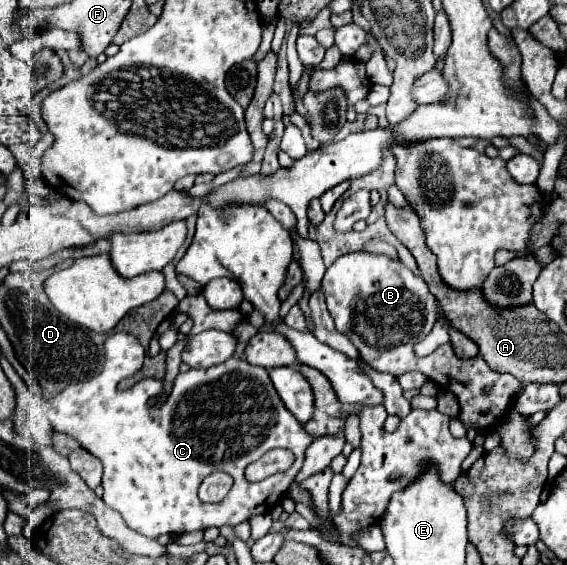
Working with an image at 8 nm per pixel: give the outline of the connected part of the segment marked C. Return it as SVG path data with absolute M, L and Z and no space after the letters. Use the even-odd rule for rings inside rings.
M112 333L104 341L104 355L106 355L106 361L102 371L80 383L68 385L62 393L58 393L48 401L46 417L50 419L56 431L72 435L92 455L96 455L102 461L104 465L102 499L108 507L116 509L122 515L122 519L130 529L146 537L158 537L162 533L182 535L182 533L208 529L208 527L238 525L254 515L268 513L288 493L296 473L304 463L306 449L314 441L314 437L284 407L264 367L256 367L246 363L244 359L230 357L226 363L220 363L216 367L188 369L186 373L178 373L178 377L174 379L172 393L168 395L164 405L148 407L150 397L160 397L162 383L154 379L152 381L146 379L146 381L138 381L128 391L118 390L118 383L122 379L128 379L142 369L146 353L140 341L130 333ZM276 447L290 449L296 455L294 465L288 471L276 473L264 481L256 481L256 483L246 481L244 477L246 467ZM214 471L230 473L234 479L234 485L230 493L222 499L222 503L210 505L198 499L198 487L200 487L200 481L204 481L204 477L208 477Z

